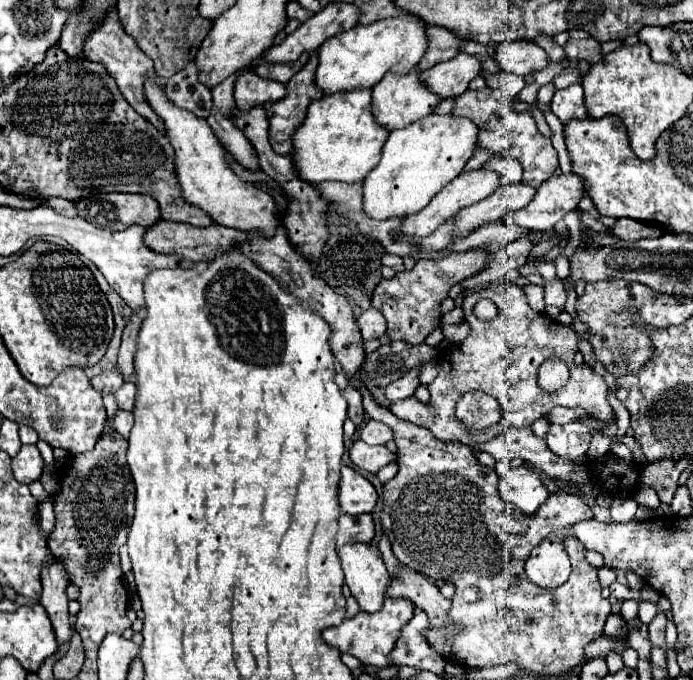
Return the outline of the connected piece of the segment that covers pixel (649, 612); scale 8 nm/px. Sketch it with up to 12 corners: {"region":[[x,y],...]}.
{"region":[[650,601],[640,603],[640,619],[650,623],[650,619],[658,613],[656,605]]}

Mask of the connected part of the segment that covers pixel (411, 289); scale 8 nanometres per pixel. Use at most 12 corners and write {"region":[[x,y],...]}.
{"region":[[486,251],[418,261],[382,279],[372,307],[390,341],[422,345],[448,291],[484,267]]}

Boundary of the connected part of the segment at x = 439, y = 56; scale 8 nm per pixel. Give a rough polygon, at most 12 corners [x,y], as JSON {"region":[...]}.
{"region":[[428,25],[422,71],[456,57],[464,39],[446,27]]}

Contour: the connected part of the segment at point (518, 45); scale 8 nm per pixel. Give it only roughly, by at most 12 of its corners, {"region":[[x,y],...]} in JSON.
{"region":[[534,41],[498,45],[506,73],[526,77],[548,67],[550,57]]}

